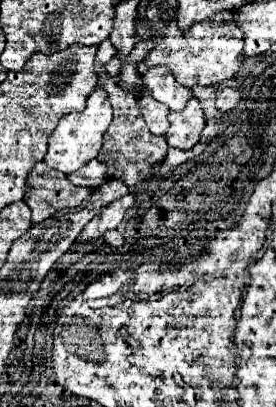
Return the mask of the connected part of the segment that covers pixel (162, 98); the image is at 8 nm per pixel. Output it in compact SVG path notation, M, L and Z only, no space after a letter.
M150 67L148 73L142 79L146 83L148 93L156 101L168 105L172 111L182 111L186 107L188 99L194 97L192 89L182 87L174 79L174 75L172 75L172 71L168 67Z

